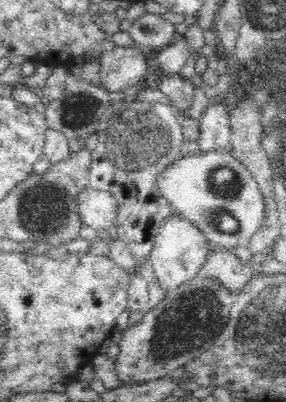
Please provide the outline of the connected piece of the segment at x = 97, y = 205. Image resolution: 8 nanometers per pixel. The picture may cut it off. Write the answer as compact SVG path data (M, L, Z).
M88 186L79 194L77 201L86 226L96 231L117 228L119 201L111 191L95 190Z

